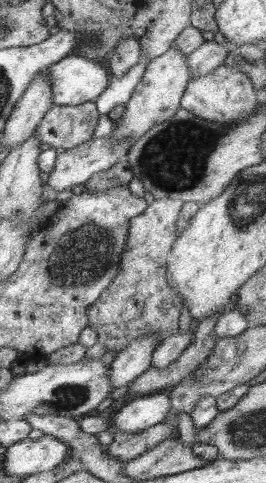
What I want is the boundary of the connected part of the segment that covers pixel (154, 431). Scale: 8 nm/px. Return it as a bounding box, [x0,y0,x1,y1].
[106,422,179,463]

